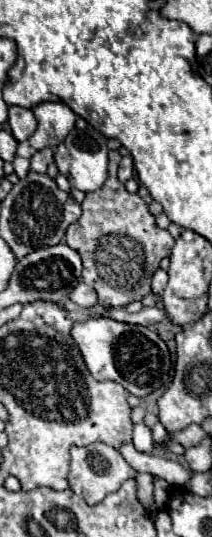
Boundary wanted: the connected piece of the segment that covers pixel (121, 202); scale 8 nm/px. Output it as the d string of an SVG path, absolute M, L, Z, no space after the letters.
M119 151L109 153L109 177L105 185L93 193L87 193L81 207L83 213L77 223L67 229L65 243L79 251L83 261L83 283L91 285L99 295L99 305L105 309L125 307L127 303L141 301L151 293L151 277L159 269L163 257L169 257L175 239L167 229L157 227L155 217L137 193L129 193L117 179L117 165L121 161Z

